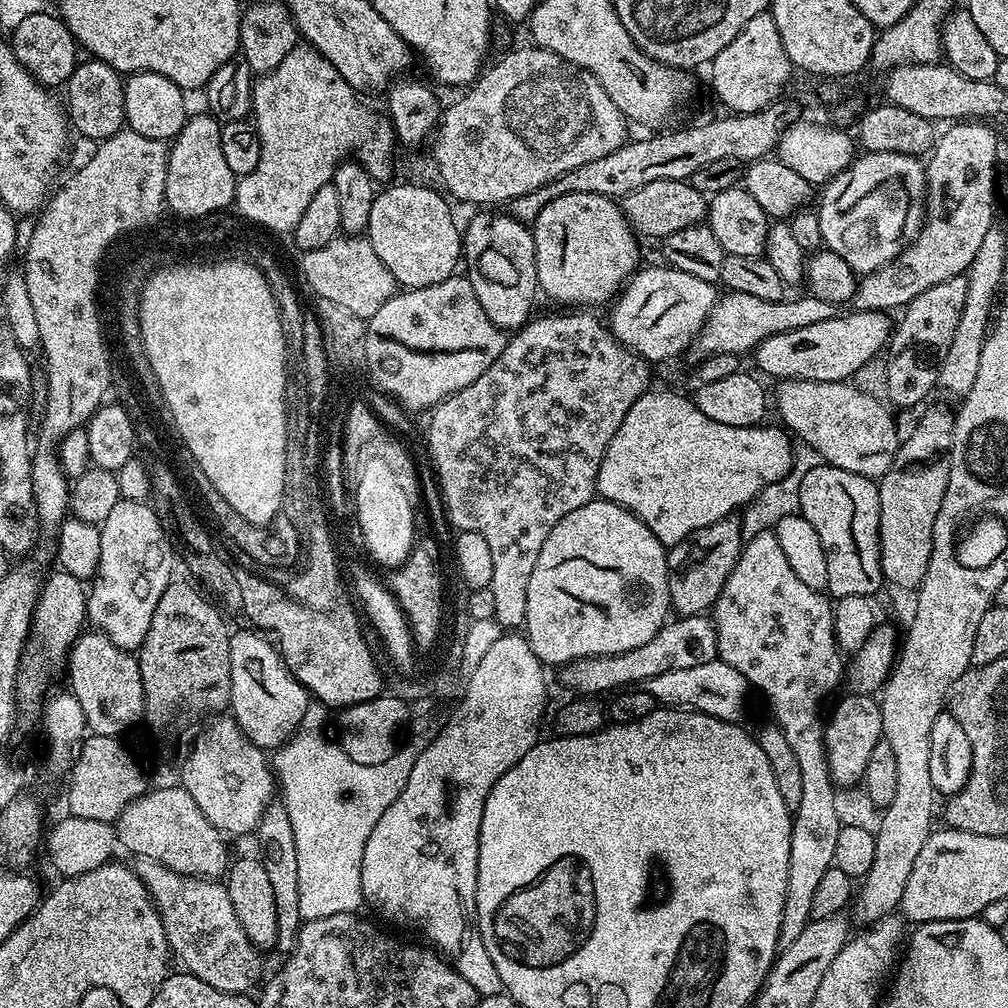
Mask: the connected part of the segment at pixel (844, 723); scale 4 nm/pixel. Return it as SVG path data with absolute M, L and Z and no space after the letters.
M848 694L848 697L837 706L832 712L832 717L827 717L824 726L824 749L828 755L828 769L832 775L832 783L837 786L843 784L859 785L864 779L864 771L870 754L874 751L874 746L882 737L882 714L880 713L880 705L871 695L868 694Z

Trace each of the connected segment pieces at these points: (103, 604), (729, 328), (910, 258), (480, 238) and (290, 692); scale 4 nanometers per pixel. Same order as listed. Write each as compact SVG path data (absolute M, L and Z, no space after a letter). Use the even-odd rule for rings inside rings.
M143 500L118 501L114 510L106 514L104 523L99 525L99 530L102 538L102 554L98 558L94 583L88 592L86 620L95 631L101 632L121 650L132 654L140 649L146 638L146 630L150 630L150 618L154 618L154 610L158 607L158 598L162 598L162 590L166 590L166 586L174 579L172 573L174 544L164 532L151 503Z
M725 291L717 299L710 310L702 330L694 341L694 351L697 357L703 358L714 354L745 355L744 352L753 351L761 341L774 334L789 332L792 329L802 329L816 322L828 321L838 314L837 305L822 302L810 294L803 294L798 300L791 298L783 301L768 302L765 299L751 297L750 294L738 294Z
M973 120L973 121L959 121L949 125L949 128L945 133L944 131L937 137L936 143L933 145L932 151L929 153L928 159L925 163L925 189L926 189L926 208L928 204L928 216L926 218L926 224L921 230L920 234L915 238L914 242L907 248L901 249L899 255L886 267L880 267L876 271L865 273L858 282L857 290L852 296L850 304L855 311L891 311L892 308L901 309L907 307L918 294L922 294L923 291L928 290L931 286L936 286L939 282L948 281L952 277L963 275L974 256L978 251L986 232L994 226L994 178L996 176L996 158L998 156L998 140L993 130L984 125L987 123Z
M480 210L476 217L462 232L462 260L468 269L466 275L470 286L474 286L474 294L478 294L478 302L482 310L486 310L486 318L494 322L496 328L505 330L519 330L533 319L532 307L538 297L536 283L536 255L534 254L534 238L531 227L523 220L516 220L510 214L500 210Z
M259 631L234 633L230 642L230 678L232 679L232 699L230 715L238 722L240 729L254 742L254 746L265 750L281 748L296 732L296 727L302 722L302 714L306 714L306 706L310 703L309 691L291 675L284 665L277 649L263 640L265 637Z

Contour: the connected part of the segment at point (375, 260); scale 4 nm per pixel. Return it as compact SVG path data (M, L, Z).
M341 234L327 240L321 248L311 248L299 258L300 272L305 282L317 292L317 297L321 301L337 303L355 316L367 318L378 314L378 309L386 306L388 299L398 291L394 274L386 270L382 258L374 254L374 246L370 246L363 235Z

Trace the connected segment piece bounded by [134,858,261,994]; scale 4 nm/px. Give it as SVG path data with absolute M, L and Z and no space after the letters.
M140 858L135 863L134 871L160 911L171 955L175 959L177 956L193 976L202 978L206 986L214 986L214 990L251 993L260 976L261 953L246 938L227 887L208 878L183 876L153 860Z

